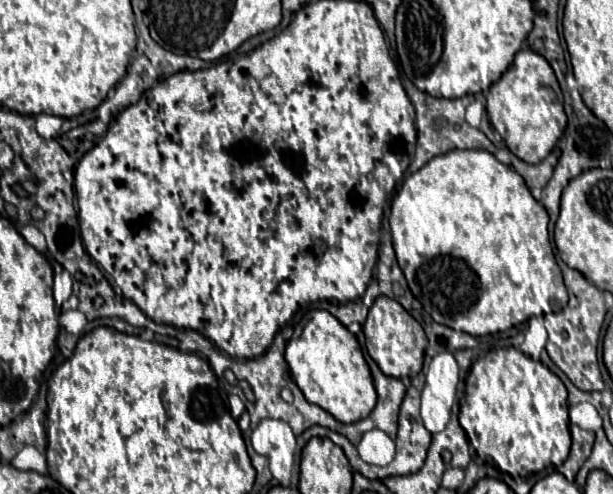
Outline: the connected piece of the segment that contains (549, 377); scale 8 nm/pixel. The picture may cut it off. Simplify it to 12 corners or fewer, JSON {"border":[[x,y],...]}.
{"border":[[512,346],[475,360],[458,419],[526,478],[569,456],[567,390]]}

